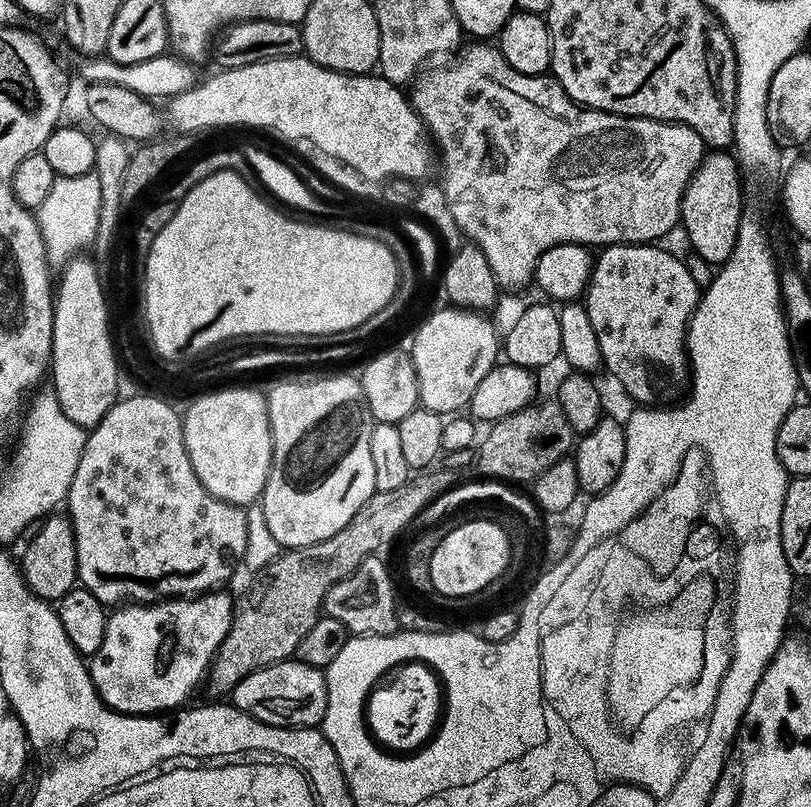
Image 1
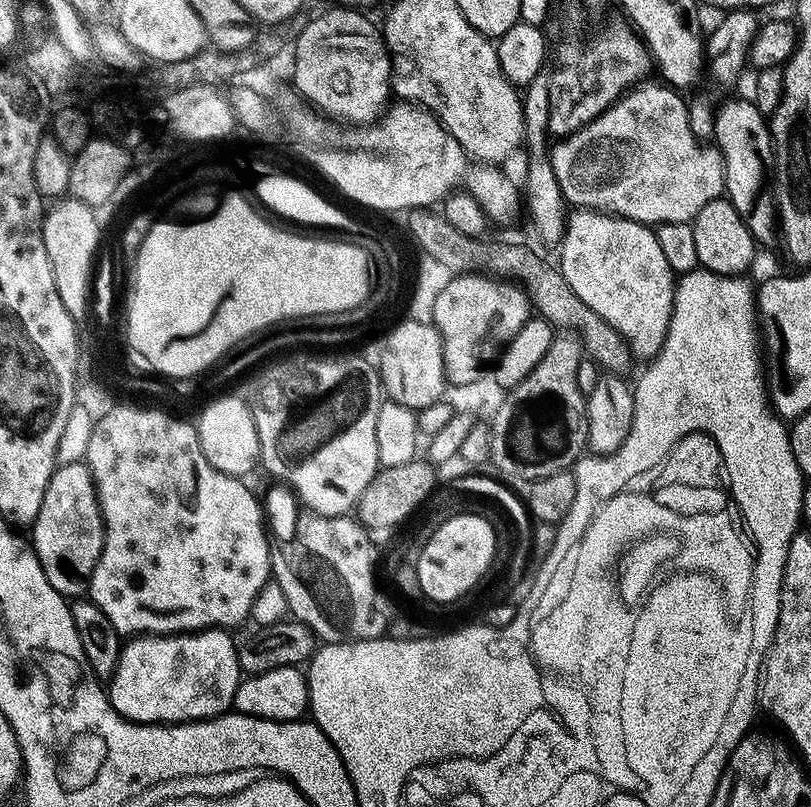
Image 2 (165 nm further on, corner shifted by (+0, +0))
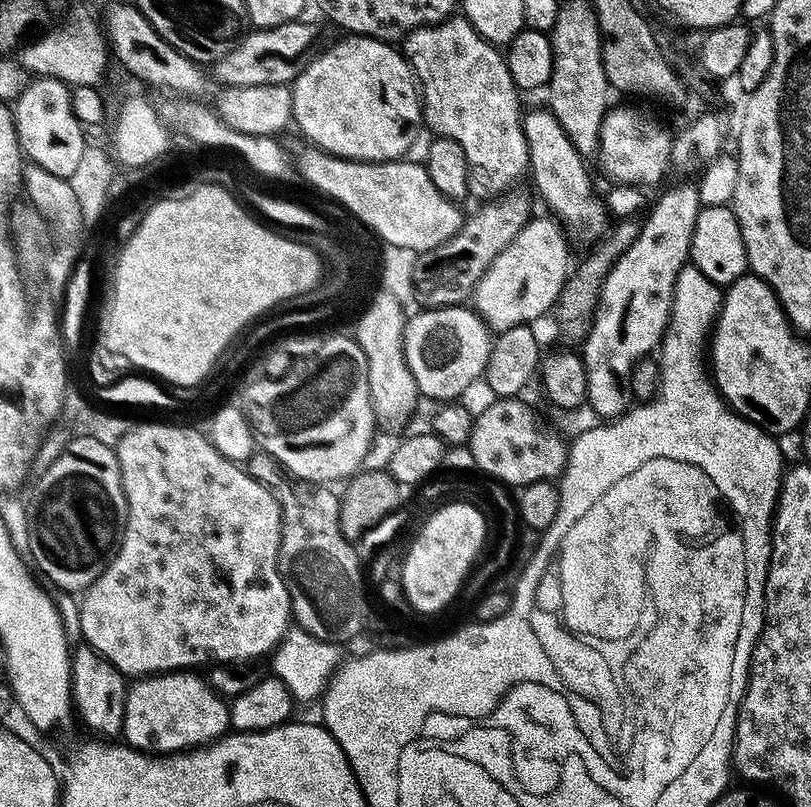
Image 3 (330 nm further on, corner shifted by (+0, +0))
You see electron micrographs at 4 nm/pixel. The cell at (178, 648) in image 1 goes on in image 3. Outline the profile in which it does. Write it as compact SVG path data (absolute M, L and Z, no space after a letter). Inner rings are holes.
M199 671L161 672L154 676L137 679L129 687L128 697L124 703L122 736L131 747L149 754L187 752L203 748L211 744L213 740L219 740L229 731L228 710L229 705L226 703L225 697L219 696Z

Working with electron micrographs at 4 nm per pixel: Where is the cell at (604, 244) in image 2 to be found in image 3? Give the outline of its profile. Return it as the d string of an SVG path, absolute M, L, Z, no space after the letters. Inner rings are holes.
M547 107L536 108L533 112L525 111L522 123L523 143L528 145L530 177L532 176L533 182L536 183L541 198L548 203L547 211L560 221L569 237L577 236L578 239L589 240L589 242L599 240L609 227L610 220L606 215L605 201L601 197L599 200L595 190L592 189L592 180L588 177L587 166L589 165L586 160L571 144L566 130Z

